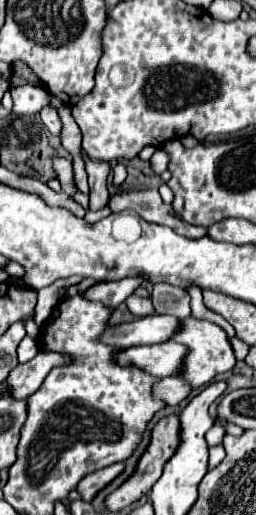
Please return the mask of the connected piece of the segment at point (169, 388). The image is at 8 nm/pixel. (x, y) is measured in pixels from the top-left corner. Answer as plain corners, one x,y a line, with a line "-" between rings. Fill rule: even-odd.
159,378
159,382
153,388
153,396
159,400
165,400
165,404
177,406
183,398
187,398
191,388
183,380
175,378

